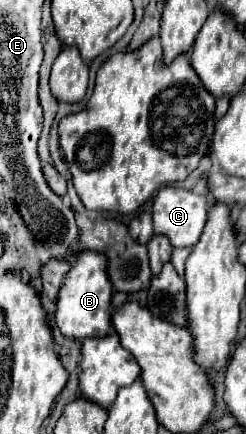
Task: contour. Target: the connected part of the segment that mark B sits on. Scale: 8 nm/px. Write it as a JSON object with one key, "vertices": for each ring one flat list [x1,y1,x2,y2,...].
{"vertices":[[81,252,75,258,57,296,55,322,61,334,71,340,83,340,89,336,105,336,111,328,111,294,113,294,113,286,107,278,103,254]]}

